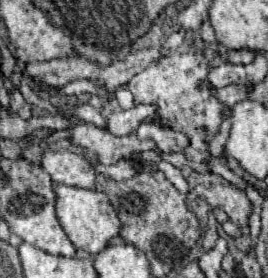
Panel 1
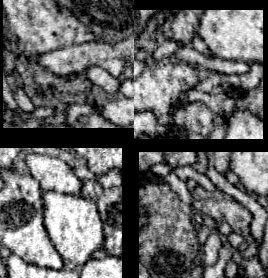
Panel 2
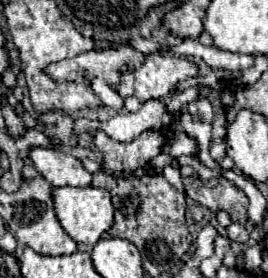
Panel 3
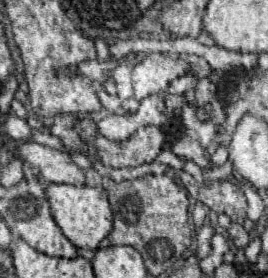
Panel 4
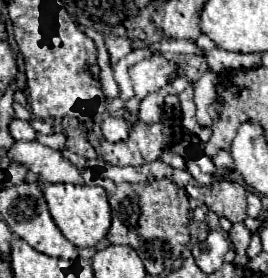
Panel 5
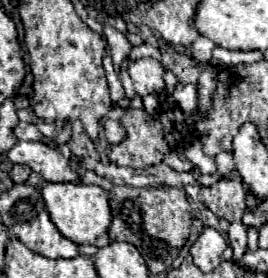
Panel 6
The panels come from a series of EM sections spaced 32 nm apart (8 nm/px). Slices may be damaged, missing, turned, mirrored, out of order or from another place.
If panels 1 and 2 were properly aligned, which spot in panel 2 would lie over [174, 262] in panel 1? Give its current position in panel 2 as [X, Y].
[177, 274]

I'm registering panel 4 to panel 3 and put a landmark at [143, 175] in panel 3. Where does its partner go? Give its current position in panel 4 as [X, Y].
[142, 173]

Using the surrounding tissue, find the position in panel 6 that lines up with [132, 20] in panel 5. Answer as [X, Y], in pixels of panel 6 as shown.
[133, 19]

